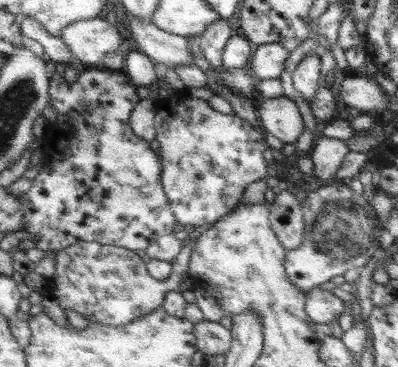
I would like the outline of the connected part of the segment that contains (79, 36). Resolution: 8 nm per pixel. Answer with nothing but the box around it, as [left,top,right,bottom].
[62,16,128,68]

